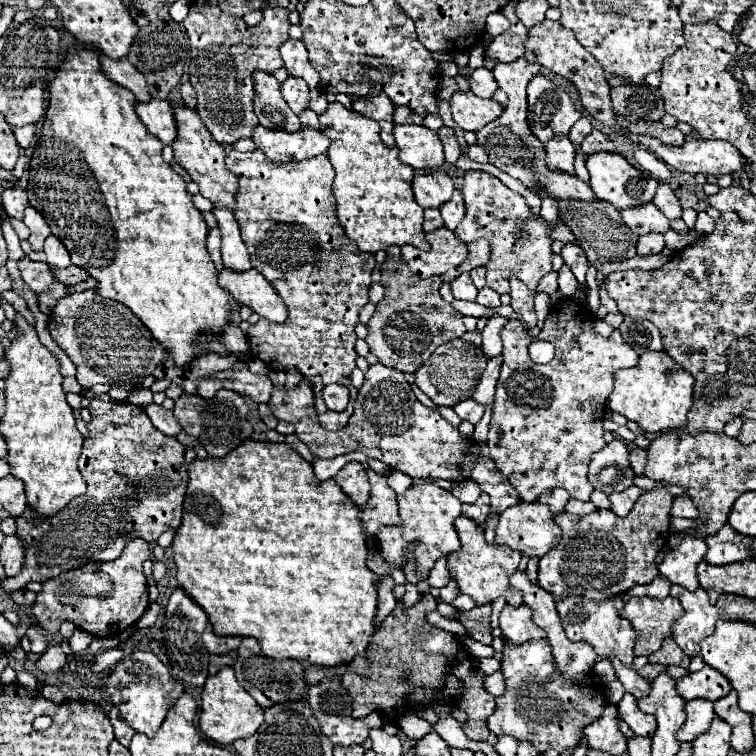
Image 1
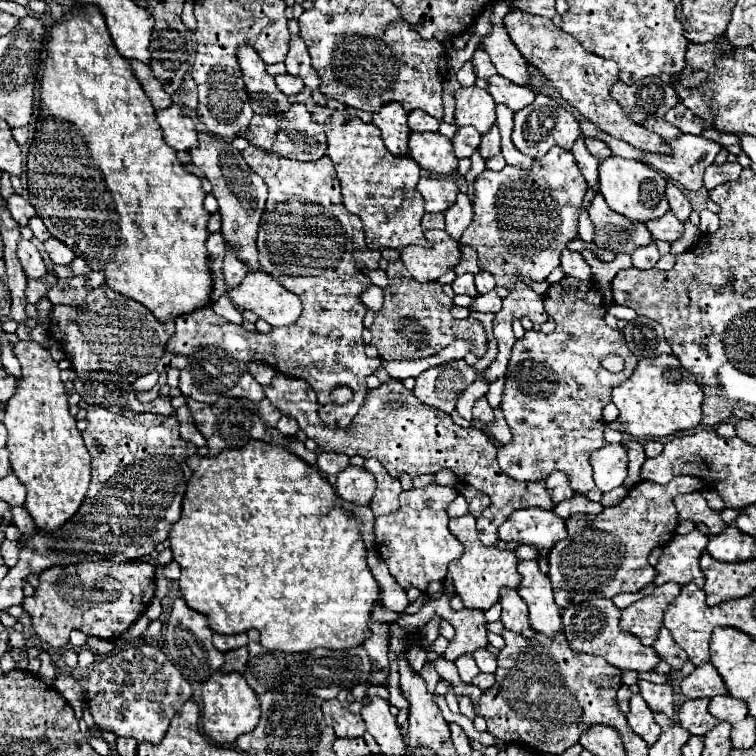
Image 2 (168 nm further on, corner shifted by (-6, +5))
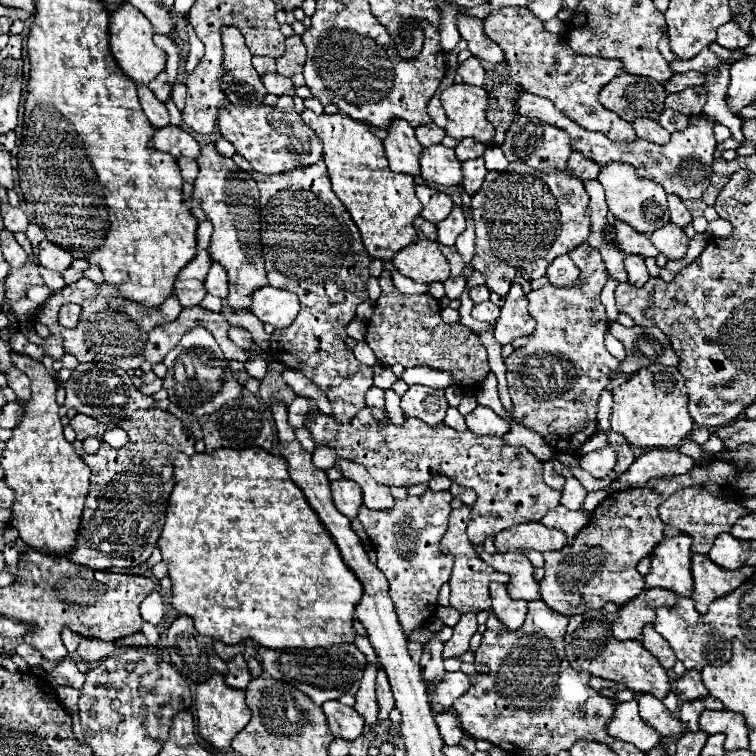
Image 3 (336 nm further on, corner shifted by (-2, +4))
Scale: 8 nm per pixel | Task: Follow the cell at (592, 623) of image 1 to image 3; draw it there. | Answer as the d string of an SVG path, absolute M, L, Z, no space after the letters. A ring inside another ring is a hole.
M602 610L574 614L568 620L570 622L568 622L564 642L566 642L566 658L570 666L574 666L576 670L606 678L606 680L616 680L620 684L626 684L634 692L650 692L660 700L668 694L670 682L668 682L668 674L662 668L662 664L650 652L646 652L646 648L640 642L616 640L612 636L610 622L602 614Z

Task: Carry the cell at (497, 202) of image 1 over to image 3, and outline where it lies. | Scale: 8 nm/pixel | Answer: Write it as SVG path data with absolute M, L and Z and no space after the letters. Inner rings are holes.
M512 162L502 172L488 172L482 188L472 194L476 222L476 252L472 268L484 274L486 286L506 296L510 282L522 276L536 280L546 276L550 262L586 242L590 230L588 194L574 172L534 170L522 162Z

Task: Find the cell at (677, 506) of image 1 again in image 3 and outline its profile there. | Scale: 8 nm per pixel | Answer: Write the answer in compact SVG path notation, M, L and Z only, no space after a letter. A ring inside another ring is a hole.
M684 488L684 490L678 490L670 496L670 500L662 502L658 506L658 512L660 512L660 518L670 524L670 526L676 526L680 528L684 534L690 534L694 538L694 544L692 544L692 552L700 552L700 554L708 554L708 550L712 548L714 544L714 538L722 532L730 532L730 528L734 526L734 522L742 516L746 516L748 512L738 504L738 498L736 496L714 496L710 494L708 490L702 490L702 488Z

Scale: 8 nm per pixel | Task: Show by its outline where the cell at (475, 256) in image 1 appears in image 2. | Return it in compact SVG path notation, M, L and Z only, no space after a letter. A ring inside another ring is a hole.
M460 243L460 251L462 251L462 259L460 259L460 263L454 267L454 273L456 273L456 275L462 275L462 273L472 273L472 275L476 275L476 273L480 271L476 251L474 251L472 247L468 247L468 245L462 245L462 243Z

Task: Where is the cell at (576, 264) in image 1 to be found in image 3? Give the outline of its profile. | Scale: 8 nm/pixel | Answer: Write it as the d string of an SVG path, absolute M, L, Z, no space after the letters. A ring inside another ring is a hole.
M566 254L566 256L558 256L558 258L550 264L546 276L548 276L548 280L550 280L552 284L562 286L562 284L572 284L572 282L576 282L578 276L580 276L580 272L578 272L578 268L574 266L574 262L570 260L570 256Z

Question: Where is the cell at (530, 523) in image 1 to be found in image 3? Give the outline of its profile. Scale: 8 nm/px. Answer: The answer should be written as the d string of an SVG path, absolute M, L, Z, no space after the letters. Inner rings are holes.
M522 522L514 528L496 534L494 544L500 552L532 548L532 550L560 550L566 544L566 534L558 528L546 528L542 522Z

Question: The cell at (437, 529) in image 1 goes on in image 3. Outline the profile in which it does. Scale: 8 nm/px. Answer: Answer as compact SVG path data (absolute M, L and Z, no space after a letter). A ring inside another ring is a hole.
M426 490L422 496L408 496L396 500L390 510L368 510L360 508L358 520L362 522L374 550L378 556L376 566L384 572L390 582L390 598L396 606L398 620L408 636L414 628L420 628L424 620L432 618L438 602L438 590L448 582L454 556L440 552L440 540L446 532L452 494L450 490L432 492Z

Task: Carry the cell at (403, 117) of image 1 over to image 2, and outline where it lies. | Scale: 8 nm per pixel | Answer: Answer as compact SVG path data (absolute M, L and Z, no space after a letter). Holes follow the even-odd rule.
M412 111L408 113L408 125L416 133L436 133L440 127L440 121L426 115L424 111Z

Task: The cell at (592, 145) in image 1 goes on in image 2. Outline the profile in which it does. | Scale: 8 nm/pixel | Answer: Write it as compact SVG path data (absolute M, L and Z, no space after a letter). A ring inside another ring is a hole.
M584 139L584 145L586 145L586 149L588 149L596 159L600 159L600 161L612 155L612 151L608 149L608 145L602 143L600 139Z

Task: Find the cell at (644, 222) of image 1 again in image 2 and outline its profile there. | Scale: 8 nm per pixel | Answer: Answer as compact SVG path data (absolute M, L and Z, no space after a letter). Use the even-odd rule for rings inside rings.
M668 211L662 219L654 219L654 221L648 221L646 223L648 231L652 233L654 239L662 239L662 241L676 241L682 237L684 233L684 223L680 223L672 211Z

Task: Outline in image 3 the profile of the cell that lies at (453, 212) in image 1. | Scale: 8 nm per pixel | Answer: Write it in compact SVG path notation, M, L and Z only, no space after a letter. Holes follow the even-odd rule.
M454 206L452 212L448 214L448 218L438 222L438 242L452 246L456 242L456 238L464 232L464 228L466 228L464 212L460 206Z

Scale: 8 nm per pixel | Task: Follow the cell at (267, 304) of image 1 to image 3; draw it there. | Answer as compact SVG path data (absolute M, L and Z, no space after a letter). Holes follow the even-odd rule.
M262 286L252 292L250 312L274 328L286 328L294 322L300 312L300 300L288 290L278 290L272 286Z

